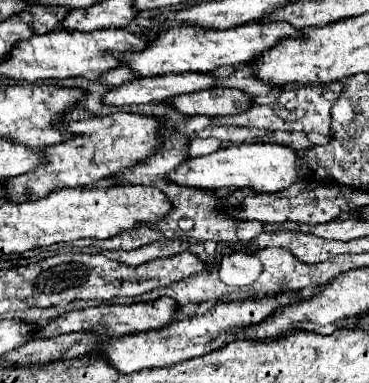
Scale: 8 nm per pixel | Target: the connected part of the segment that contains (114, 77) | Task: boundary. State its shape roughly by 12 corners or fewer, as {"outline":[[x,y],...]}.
{"outline":[[121,67],[109,69],[97,77],[107,87],[123,85],[137,79],[135,73]]}

